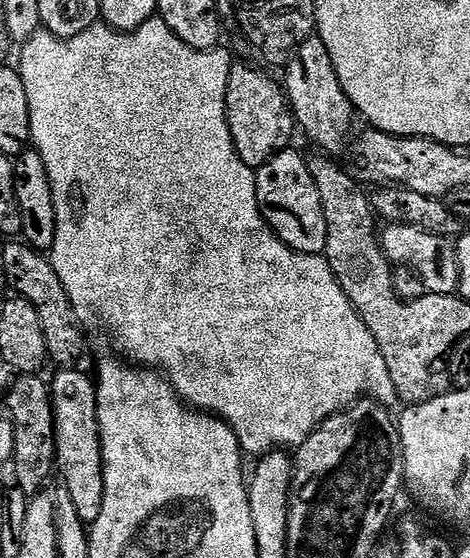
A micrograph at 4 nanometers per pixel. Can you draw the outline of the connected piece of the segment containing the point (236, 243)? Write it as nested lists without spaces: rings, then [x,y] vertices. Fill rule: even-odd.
[[[152,17],[146,19],[135,31],[116,31],[113,27],[96,25],[85,29],[85,33],[77,33],[72,39],[58,39],[57,36],[40,29],[27,43],[22,44],[20,51],[23,52],[19,55],[17,70],[21,81],[25,85],[25,97],[29,101],[31,143],[34,151],[41,157],[41,161],[45,161],[45,173],[49,173],[49,189],[53,193],[53,213],[57,213],[57,233],[53,237],[49,258],[53,269],[57,273],[57,277],[61,277],[61,285],[65,285],[65,293],[69,293],[69,301],[77,313],[80,324],[88,325],[87,323],[99,322],[119,342],[120,349],[124,351],[122,354],[132,364],[158,371],[170,383],[171,388],[178,393],[184,403],[200,411],[218,415],[220,419],[225,420],[233,429],[240,448],[248,456],[251,454],[255,455],[254,457],[262,457],[267,452],[276,450],[276,448],[298,448],[299,444],[305,442],[314,433],[316,427],[323,424],[330,415],[335,415],[338,411],[342,411],[343,408],[350,407],[360,397],[370,397],[387,405],[390,404],[390,399],[394,400],[396,398],[396,393],[393,377],[389,377],[389,365],[385,365],[385,357],[381,357],[381,349],[377,345],[373,333],[369,333],[365,321],[359,318],[357,309],[351,304],[349,297],[345,297],[345,293],[341,289],[333,269],[327,264],[326,258],[323,255],[306,255],[300,251],[294,251],[289,245],[285,245],[275,236],[275,232],[264,221],[263,214],[259,212],[255,171],[249,165],[245,165],[245,161],[241,161],[241,157],[233,145],[233,137],[229,129],[229,121],[227,120],[227,86],[229,85],[229,73],[233,66],[233,58],[231,59],[232,52],[230,50],[228,50],[229,52],[223,50],[202,51],[201,49],[193,49],[189,45],[185,45],[185,41],[177,38],[169,29],[169,25],[165,25],[163,19]]]

